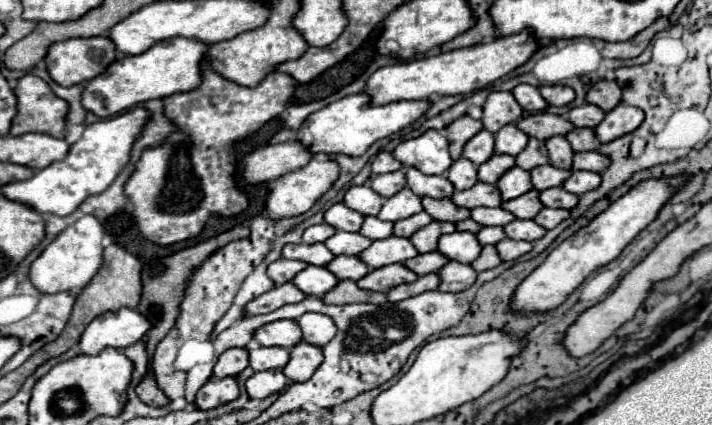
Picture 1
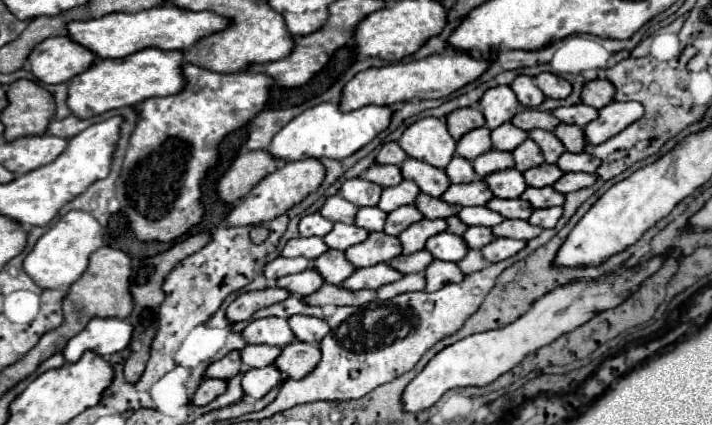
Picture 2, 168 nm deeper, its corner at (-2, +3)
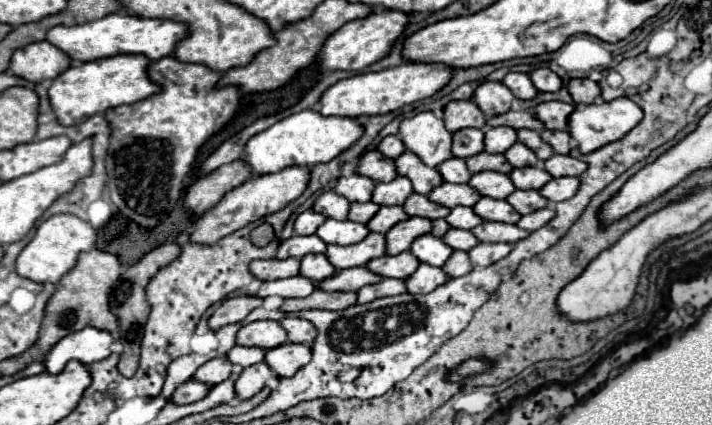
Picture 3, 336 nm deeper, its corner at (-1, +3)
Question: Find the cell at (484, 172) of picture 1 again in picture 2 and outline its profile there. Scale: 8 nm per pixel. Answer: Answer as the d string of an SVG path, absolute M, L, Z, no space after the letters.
M491 149L473 161L473 169L479 177L487 177L495 171L503 171L509 167L515 167L513 155L507 151L497 151L497 149Z

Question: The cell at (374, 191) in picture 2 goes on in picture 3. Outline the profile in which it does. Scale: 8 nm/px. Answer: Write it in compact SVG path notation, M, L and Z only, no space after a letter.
M350 173L350 175L342 175L336 179L334 183L334 191L342 197L346 197L350 203L354 201L370 201L370 193L374 191L374 181L370 181L368 177L362 177L358 173Z

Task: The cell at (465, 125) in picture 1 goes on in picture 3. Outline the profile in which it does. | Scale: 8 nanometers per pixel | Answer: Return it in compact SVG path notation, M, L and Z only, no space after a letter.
M450 101L444 107L444 123L450 133L464 127L484 127L486 117L474 101Z

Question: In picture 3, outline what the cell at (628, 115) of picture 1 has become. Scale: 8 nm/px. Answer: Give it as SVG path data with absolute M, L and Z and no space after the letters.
M618 97L614 101L598 101L590 105L576 105L568 117L568 133L578 143L580 153L592 153L608 143L622 139L642 121L642 109L628 97Z

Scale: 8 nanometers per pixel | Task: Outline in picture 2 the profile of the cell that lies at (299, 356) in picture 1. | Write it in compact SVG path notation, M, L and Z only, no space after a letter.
M293 341L283 347L281 355L275 359L275 365L281 373L291 379L307 377L321 361L319 345L307 345L303 341Z

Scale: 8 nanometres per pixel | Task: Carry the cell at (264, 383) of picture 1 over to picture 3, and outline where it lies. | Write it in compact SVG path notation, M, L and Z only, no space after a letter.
M256 363L256 365L250 365L246 367L240 377L236 379L234 383L234 389L236 389L236 395L240 399L250 399L254 397L264 385L266 381L272 377L272 371L266 363Z

